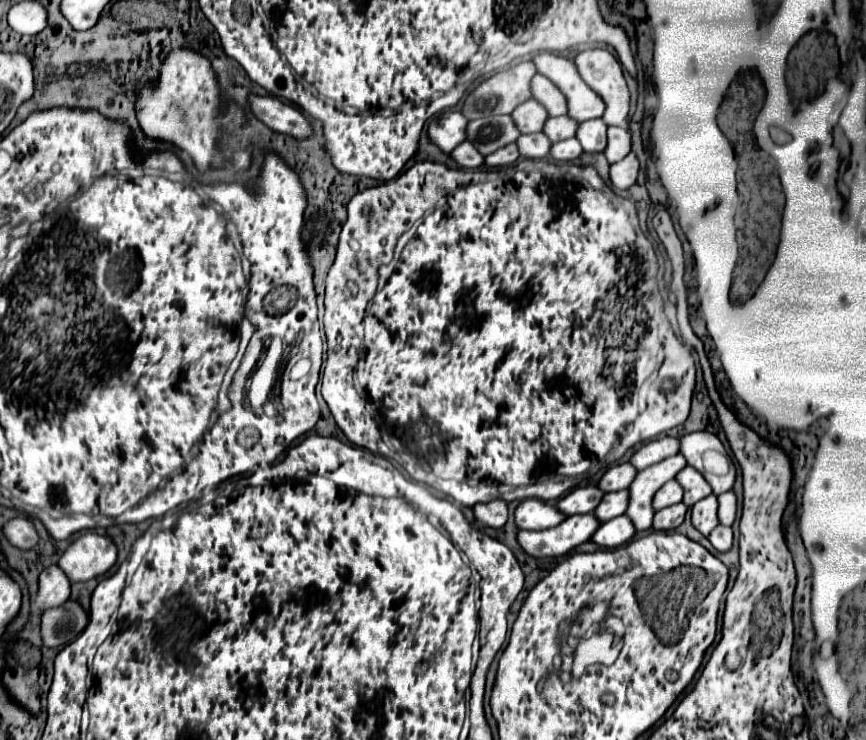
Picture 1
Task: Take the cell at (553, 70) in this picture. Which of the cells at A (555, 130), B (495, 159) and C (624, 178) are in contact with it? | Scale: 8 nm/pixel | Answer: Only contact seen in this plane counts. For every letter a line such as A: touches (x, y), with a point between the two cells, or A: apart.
A: touches (573, 119)
B: apart
C: apart

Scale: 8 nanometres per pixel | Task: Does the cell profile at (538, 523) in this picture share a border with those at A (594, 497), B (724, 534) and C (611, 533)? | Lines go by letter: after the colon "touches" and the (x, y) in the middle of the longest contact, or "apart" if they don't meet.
A: touches (560, 509)
B: apart
C: apart

